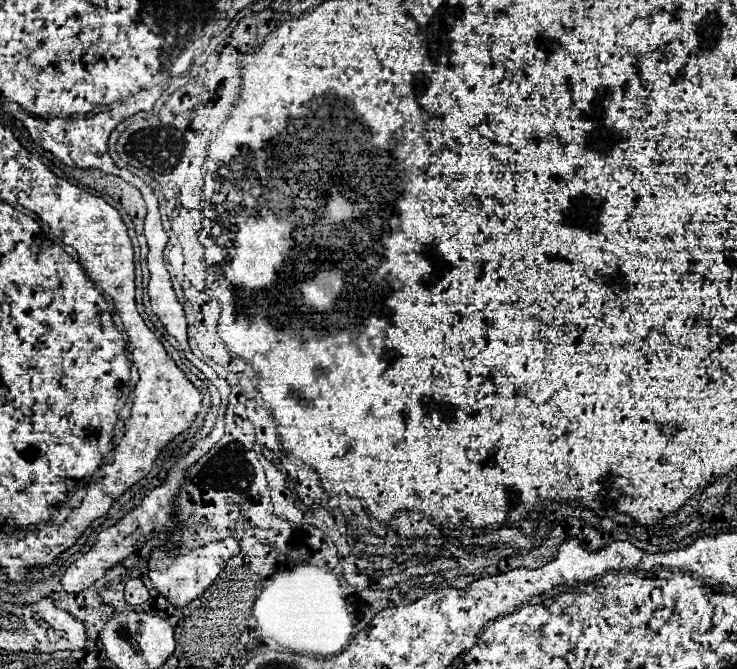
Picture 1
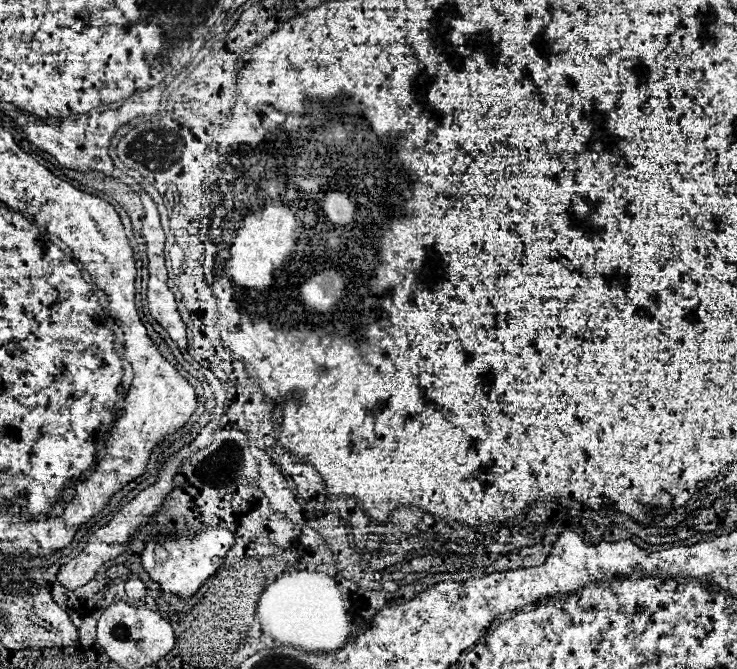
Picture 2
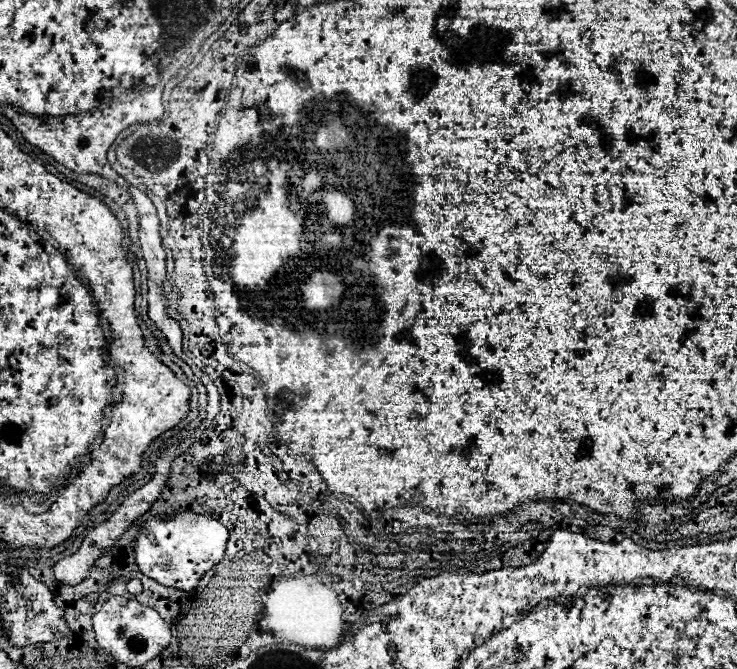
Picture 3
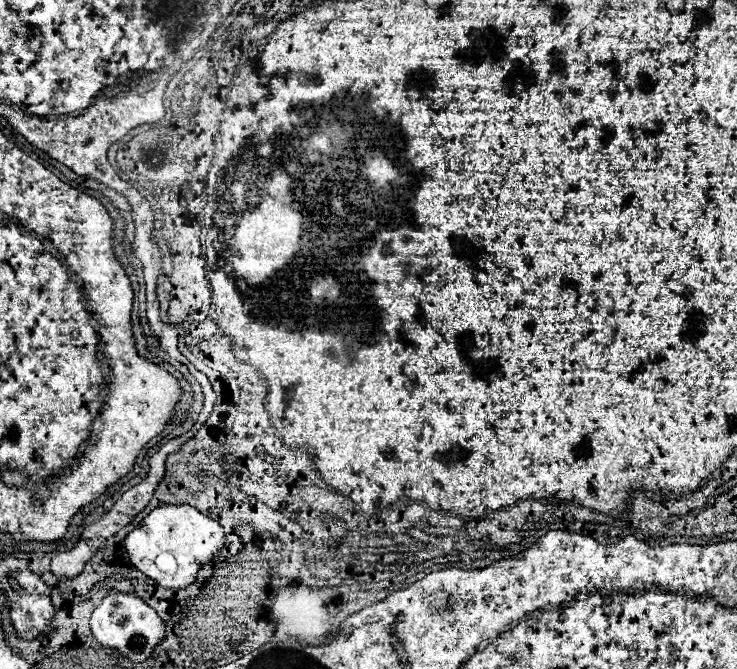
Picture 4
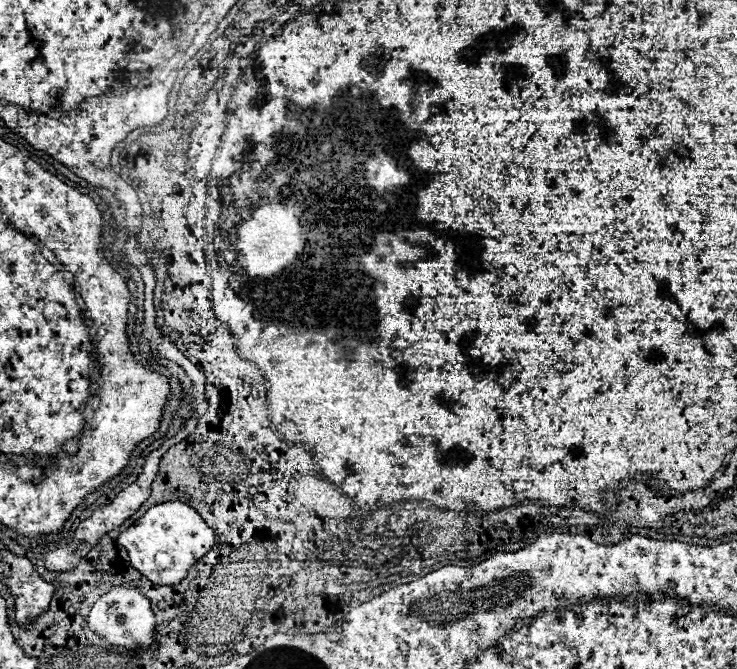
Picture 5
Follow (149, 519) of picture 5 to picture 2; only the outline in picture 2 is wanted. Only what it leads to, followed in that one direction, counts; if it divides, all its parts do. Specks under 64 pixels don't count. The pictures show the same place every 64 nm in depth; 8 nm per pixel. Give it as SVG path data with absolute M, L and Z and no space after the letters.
M206 528L202 530L194 540L190 538L152 538L144 552L142 552L142 566L150 574L154 582L160 584L164 592L176 594L178 598L186 600L192 598L202 584L216 574L216 570L222 566L228 550L234 544L232 532L224 528Z

